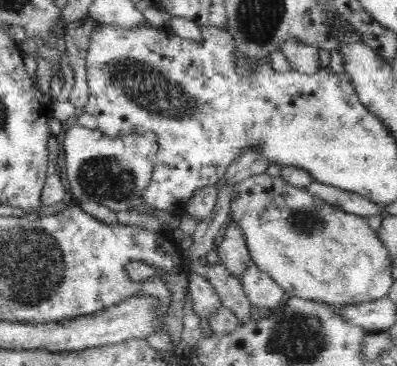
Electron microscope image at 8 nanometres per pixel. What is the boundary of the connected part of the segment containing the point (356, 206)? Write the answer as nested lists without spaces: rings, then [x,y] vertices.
[[[315,180],[306,189],[313,196],[319,197],[326,203],[335,205],[349,214],[356,214],[360,217],[381,214],[381,207],[378,204],[369,201],[369,199],[357,193],[344,191],[335,186],[326,185]]]

